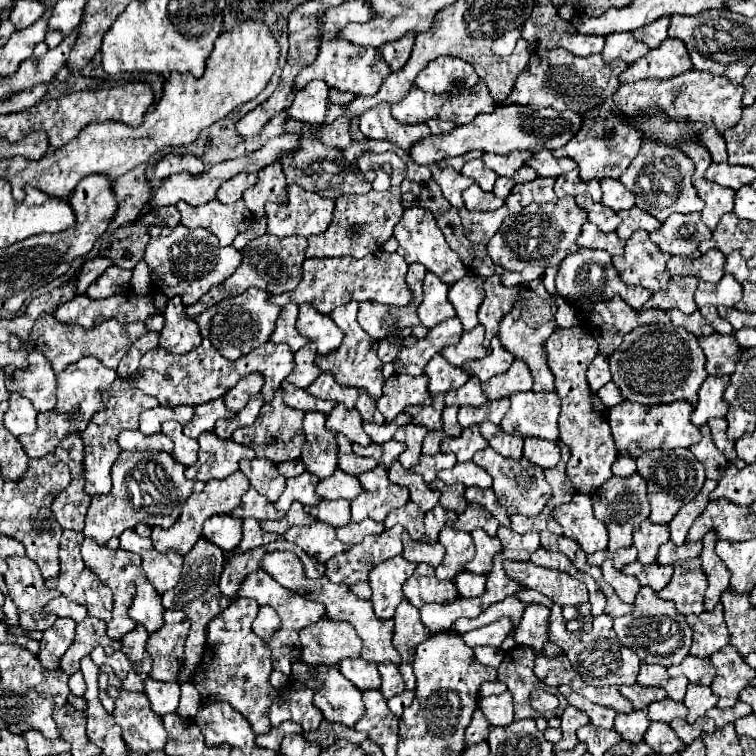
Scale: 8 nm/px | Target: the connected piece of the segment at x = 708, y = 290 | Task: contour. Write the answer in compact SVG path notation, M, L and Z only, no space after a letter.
M729 275L721 279L721 283L707 283L699 281L695 291L695 303L697 307L703 305L715 305L715 307L735 307L741 299L741 285L735 283Z

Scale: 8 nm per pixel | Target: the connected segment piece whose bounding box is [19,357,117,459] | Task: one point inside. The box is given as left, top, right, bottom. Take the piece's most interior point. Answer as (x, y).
(79, 389)

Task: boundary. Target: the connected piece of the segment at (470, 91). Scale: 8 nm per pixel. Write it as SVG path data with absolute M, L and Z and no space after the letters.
M479 81L477 85L473 87L461 87L461 89L451 89L451 91L445 91L441 95L435 95L435 93L427 93L419 87L411 87L409 95L391 105L391 113L397 121L401 123L425 123L429 119L441 119L441 121L453 121L455 125L465 125L465 123L471 123L479 113L491 113L495 109L495 101L491 99L489 91L487 91L487 85L483 81Z

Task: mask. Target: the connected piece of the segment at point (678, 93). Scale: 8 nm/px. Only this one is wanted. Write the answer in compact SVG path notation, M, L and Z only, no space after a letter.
M691 69L683 75L677 75L675 79L649 79L621 85L613 95L613 101L627 115L635 115L637 109L647 109L649 113L653 113L653 107L659 107L671 119L687 121L689 129L695 133L699 133L707 123L715 123L721 133L741 119L741 97L743 87L735 87L727 77Z

